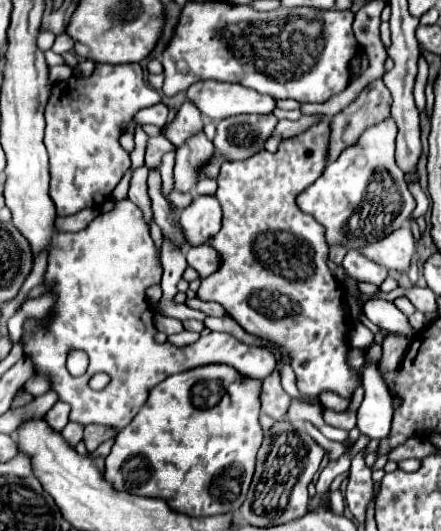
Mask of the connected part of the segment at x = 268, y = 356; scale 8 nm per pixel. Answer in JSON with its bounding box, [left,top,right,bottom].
[22,199,276,431]

